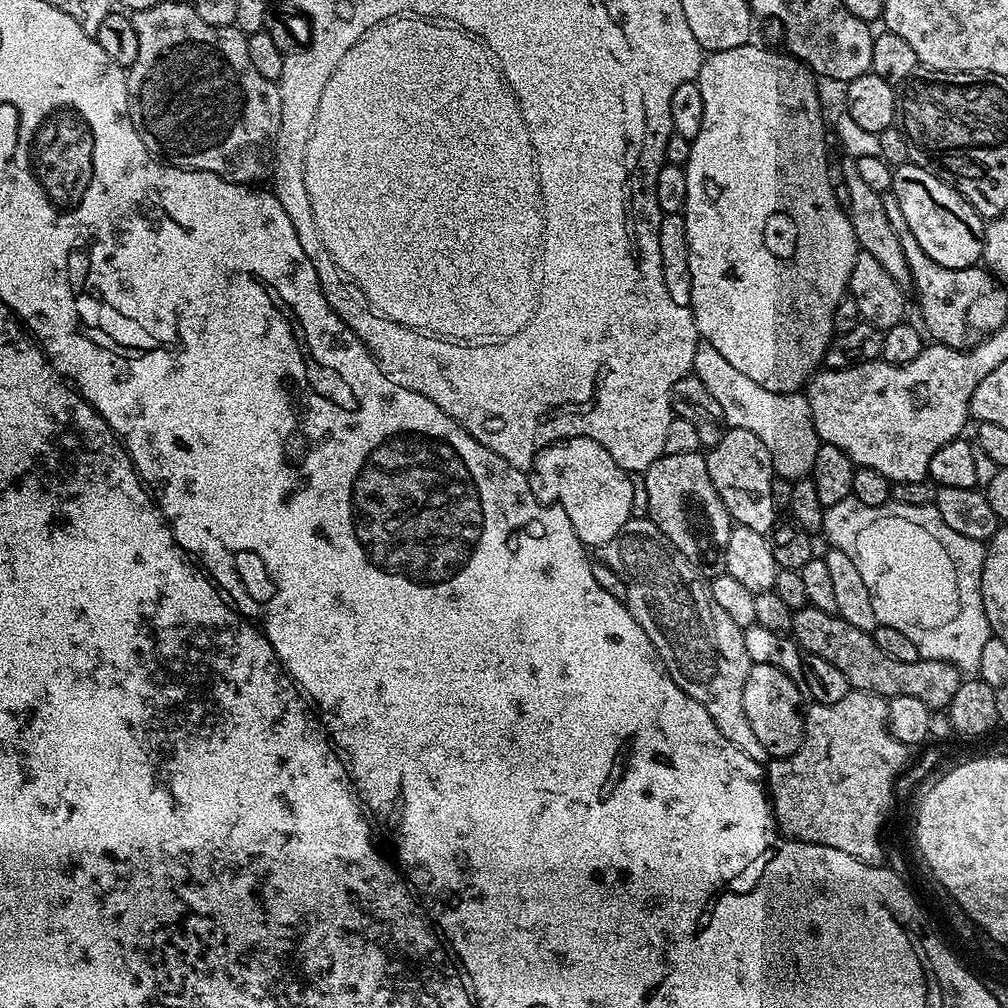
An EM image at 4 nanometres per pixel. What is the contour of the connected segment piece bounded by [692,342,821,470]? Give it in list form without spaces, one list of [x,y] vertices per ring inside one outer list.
[[[703,342],[697,343],[692,372],[714,394],[718,406],[722,406],[724,423],[728,428],[745,428],[750,434],[758,434],[762,442],[766,442],[766,450],[772,455],[773,469],[780,470],[784,464],[784,448],[809,448],[815,450],[820,447],[820,439],[812,425],[812,416],[808,397],[794,392],[771,392],[766,386],[758,386],[758,382],[750,382],[746,374],[738,374],[714,346]]]

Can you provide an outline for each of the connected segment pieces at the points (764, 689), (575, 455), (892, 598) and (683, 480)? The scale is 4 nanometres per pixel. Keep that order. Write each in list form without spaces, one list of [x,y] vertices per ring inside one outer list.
[[[769,663],[752,664],[746,676],[743,709],[758,742],[762,743],[771,759],[791,757],[800,748],[804,731],[802,700],[803,693],[778,667]]]
[[[572,437],[547,446],[536,456],[528,477],[534,496],[542,504],[560,507],[587,547],[601,547],[631,519],[633,484],[630,474],[593,439]]]
[[[851,498],[826,509],[822,532],[828,535],[827,543],[831,547],[842,550],[842,554],[847,554],[854,566],[858,566],[862,582],[866,582],[866,590],[870,590],[879,623],[902,630],[902,634],[918,646],[918,654],[923,659],[945,660],[964,674],[976,672],[978,658],[982,658],[982,649],[992,635],[980,589],[985,541],[965,538],[963,534],[950,530],[950,526],[942,522],[942,514],[938,514],[935,503],[889,502],[882,506],[862,506],[862,502]]]
[[[700,452],[660,456],[643,472],[649,498],[648,516],[670,538],[672,545],[697,569],[719,569],[724,562],[726,542],[734,521],[729,516],[714,482],[710,482],[710,470]]]

